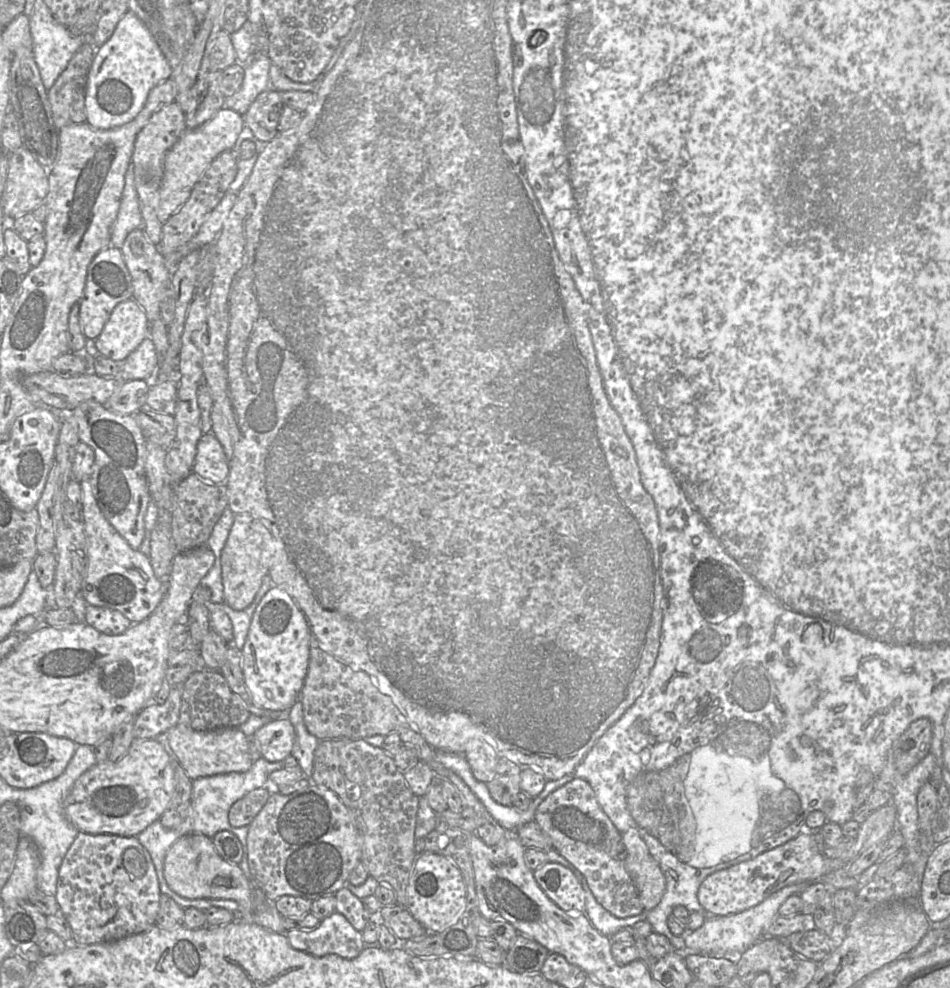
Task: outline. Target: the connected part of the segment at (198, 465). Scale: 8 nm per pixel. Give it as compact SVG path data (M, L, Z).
M205 433L199 439L193 473L208 483L225 484L229 475L229 461L214 434Z

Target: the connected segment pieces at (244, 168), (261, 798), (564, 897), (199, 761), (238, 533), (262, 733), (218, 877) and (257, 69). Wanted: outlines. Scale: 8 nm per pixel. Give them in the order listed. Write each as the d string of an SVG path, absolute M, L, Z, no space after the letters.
M244 126L235 145L231 149L236 159L237 175L227 192L238 193L241 190L252 172L258 155L265 146L265 142L258 140L253 135L251 129Z
M257 788L237 800L230 808L228 819L232 826L249 826L266 804L272 791L267 788Z
M548 861L534 870L533 875L541 890L562 910L585 913L585 892L568 868Z
M175 725L166 733L166 739L174 758L191 780L216 774L246 772L253 765L249 753L249 737L240 728L197 731L184 725Z
M235 514L233 526L221 554L220 561L225 602L236 611L245 610L250 606L271 566L273 535L271 530L265 526L265 522L267 522L265 519L250 514Z
M284 715L270 720L252 737L257 742L263 758L269 762L281 762L291 755L295 742L295 730Z
M203 834L185 835L169 848L163 862L163 876L168 887L184 898L236 901L241 920L248 920L255 908L254 883L244 875L238 864L227 862L221 858L212 839Z
M255 52L254 55L252 55L251 64L241 64L245 66L245 75L241 87L235 94L224 98L222 107L231 109L244 116L257 96L269 89L269 69L271 63L266 52Z

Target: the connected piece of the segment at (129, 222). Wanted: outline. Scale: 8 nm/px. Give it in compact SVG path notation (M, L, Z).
M130 163L125 174L125 184L117 218L111 229L111 246L121 249L127 235L135 229L142 229L142 226L139 199L134 186L133 165Z

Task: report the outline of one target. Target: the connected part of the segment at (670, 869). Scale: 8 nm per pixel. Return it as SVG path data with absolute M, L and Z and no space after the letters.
M640 828L639 834L642 839L645 839L650 853L658 862L662 872L666 872L668 874L667 892L664 893L660 903L655 908L648 911L646 921L651 924L653 932L666 936L671 942L671 944L676 948L677 952L686 953L687 947L685 945L685 940L683 936L674 935L670 931L667 924L668 918L672 915L673 909L676 906L684 906L690 911L690 913L699 912L706 916L709 915L707 912L705 912L705 909L702 907L698 900L697 894L701 883L710 874L722 869L729 868L746 860L737 862L737 859L733 859L708 868L696 868L681 861L677 856L675 856L671 851L669 851L657 838L647 832L645 829Z

